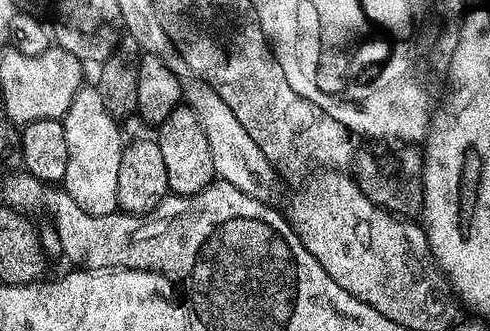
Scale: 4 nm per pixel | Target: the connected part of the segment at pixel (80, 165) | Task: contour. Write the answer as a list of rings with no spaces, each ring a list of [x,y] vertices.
[[[83,90],[77,95],[73,109],[63,123],[69,147],[69,165],[63,181],[64,191],[89,216],[111,215],[118,211],[119,166],[121,165],[121,132],[117,129],[118,121],[105,107],[105,98],[100,91]]]

